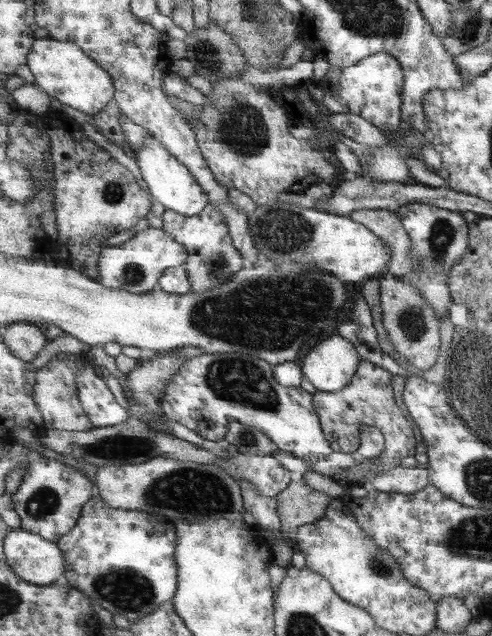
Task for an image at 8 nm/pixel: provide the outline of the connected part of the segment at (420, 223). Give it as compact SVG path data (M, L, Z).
M411 202L401 206L397 213L405 229L409 231L414 255L419 257L424 268L422 271L400 275L398 278L404 283L418 287L418 291L422 291L421 295L437 311L438 318L446 318L450 314L450 304L453 300L448 288L449 271L468 250L470 223L463 213L432 206L430 203Z

